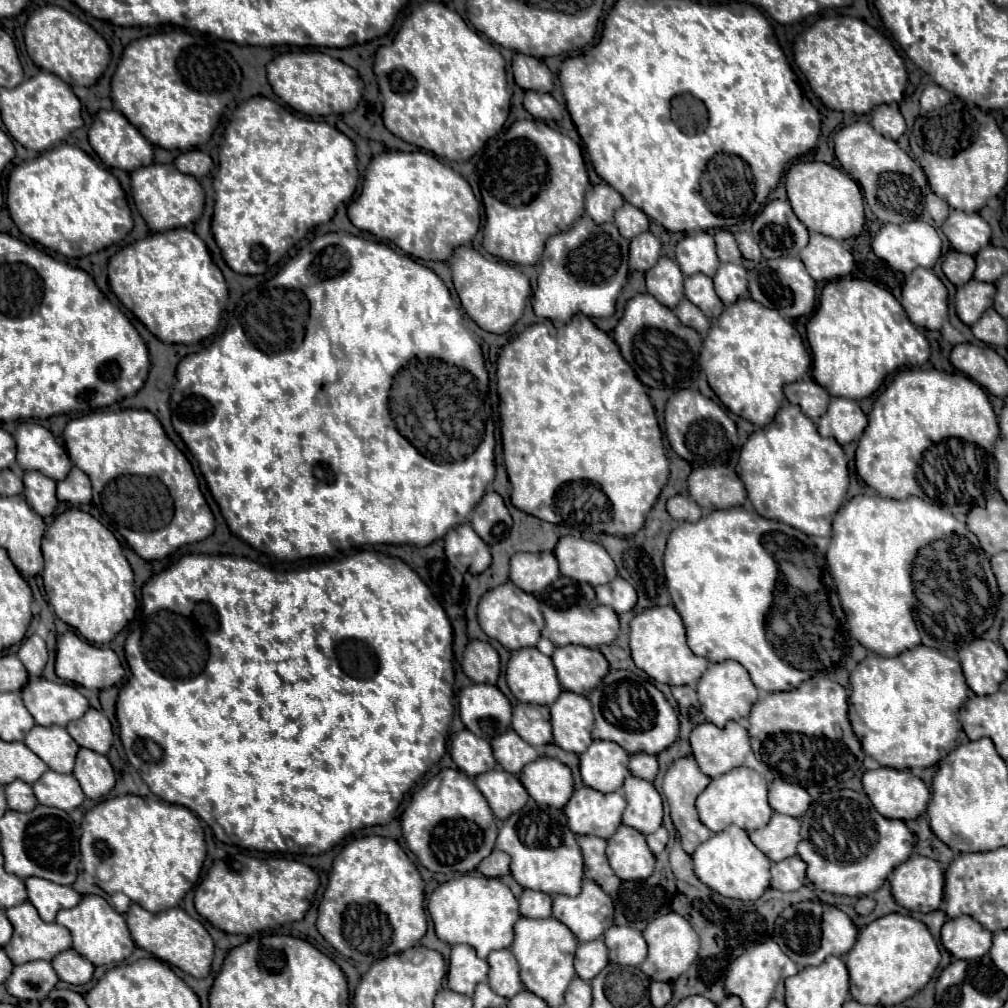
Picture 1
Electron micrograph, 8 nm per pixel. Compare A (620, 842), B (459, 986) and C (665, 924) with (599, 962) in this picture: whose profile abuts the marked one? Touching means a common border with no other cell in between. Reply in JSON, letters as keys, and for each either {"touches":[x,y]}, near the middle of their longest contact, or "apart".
{"A":"apart","B":"apart","C":"apart"}

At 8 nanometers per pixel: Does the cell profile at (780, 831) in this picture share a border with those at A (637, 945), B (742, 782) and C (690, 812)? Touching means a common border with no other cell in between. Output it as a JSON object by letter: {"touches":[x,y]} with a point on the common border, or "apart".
{"A":"apart","B":{"touches":[766,823]},"C":"apart"}

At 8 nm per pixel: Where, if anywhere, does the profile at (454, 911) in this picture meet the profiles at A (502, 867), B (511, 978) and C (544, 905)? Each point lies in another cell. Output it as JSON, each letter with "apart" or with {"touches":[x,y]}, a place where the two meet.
{"A":{"touches":[490,877]},"B":{"touches":[495,950]},"C":{"touches":[518,907]}}

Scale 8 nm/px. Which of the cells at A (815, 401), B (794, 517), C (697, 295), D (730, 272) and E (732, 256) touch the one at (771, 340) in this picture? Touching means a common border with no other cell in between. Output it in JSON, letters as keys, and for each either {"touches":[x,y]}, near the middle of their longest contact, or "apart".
{"A":{"touches":[787,384]},"B":{"touches":[772,419]},"C":{"touches":[720,315]},"D":{"touches":[737,299]},"E":"apart"}

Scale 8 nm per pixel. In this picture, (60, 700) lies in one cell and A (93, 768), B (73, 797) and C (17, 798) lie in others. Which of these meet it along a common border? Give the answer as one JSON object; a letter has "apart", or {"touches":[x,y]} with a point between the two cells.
{"A":"apart","B":"apart","C":"apart"}

